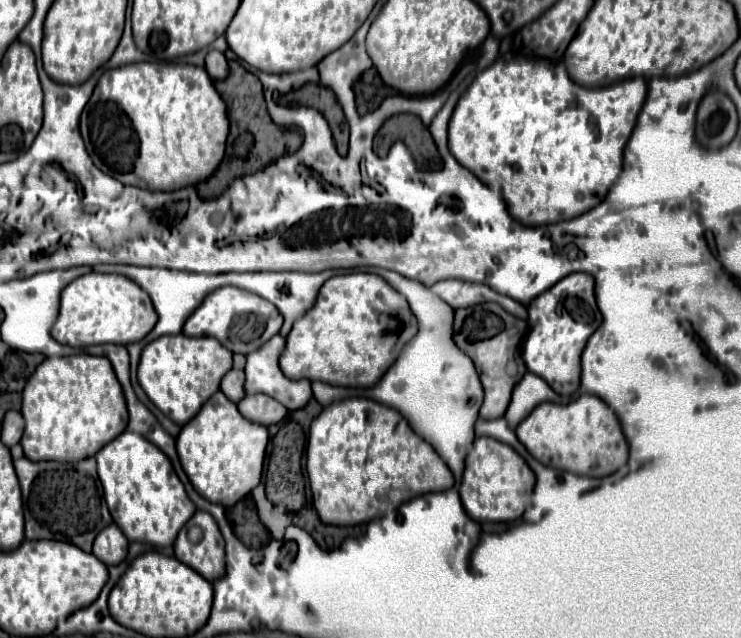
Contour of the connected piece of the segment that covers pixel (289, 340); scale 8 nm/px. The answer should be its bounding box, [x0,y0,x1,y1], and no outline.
[280,273,416,387]

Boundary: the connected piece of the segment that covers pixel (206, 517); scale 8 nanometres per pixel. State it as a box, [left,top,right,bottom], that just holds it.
[174,511,224,581]

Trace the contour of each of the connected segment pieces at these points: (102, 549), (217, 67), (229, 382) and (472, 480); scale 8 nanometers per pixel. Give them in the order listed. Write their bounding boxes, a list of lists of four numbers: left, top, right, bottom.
[[94,523,128,565],[206,49,228,79],[220,369,244,401],[460,437,534,521]]

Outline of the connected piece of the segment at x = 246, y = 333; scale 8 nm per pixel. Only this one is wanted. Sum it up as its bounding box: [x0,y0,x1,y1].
[182,287,282,355]

